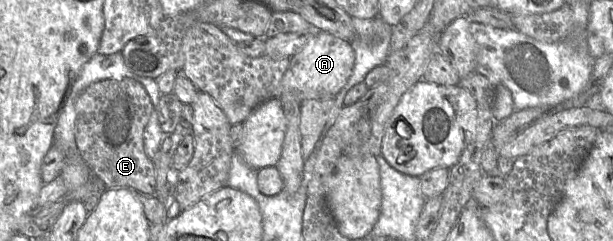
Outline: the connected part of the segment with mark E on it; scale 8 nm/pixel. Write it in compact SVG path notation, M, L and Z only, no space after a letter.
M133 79L101 80L89 85L75 102L75 138L77 149L91 170L106 189L129 188L142 195L156 192L155 167L144 150L144 130L153 111L153 104L144 87Z

